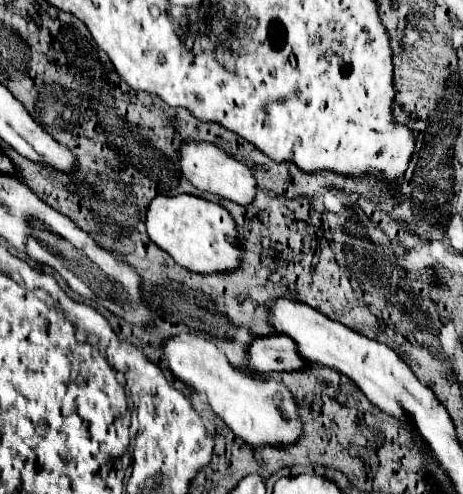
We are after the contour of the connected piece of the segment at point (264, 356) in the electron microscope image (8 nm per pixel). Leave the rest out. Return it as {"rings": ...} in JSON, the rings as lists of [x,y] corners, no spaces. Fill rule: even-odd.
{"rings":[[[288,335],[258,337],[250,345],[250,363],[256,371],[300,371],[310,363],[298,355],[296,343]]]}

